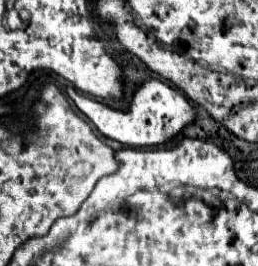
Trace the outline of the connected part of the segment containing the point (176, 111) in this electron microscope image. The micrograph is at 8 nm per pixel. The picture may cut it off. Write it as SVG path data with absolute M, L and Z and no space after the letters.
M159 79L143 81L135 89L131 105L127 109L115 109L101 101L87 99L72 86L66 87L65 93L77 105L77 109L93 121L93 125L99 129L101 135L131 147L145 147L145 145L151 147L151 145L165 143L195 119L195 109L191 107L191 103L179 91L175 91L173 87L169 87Z

